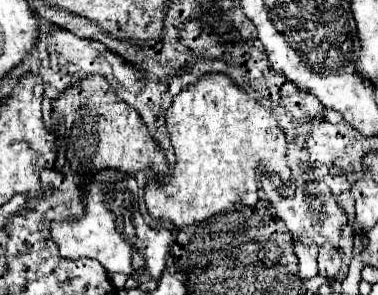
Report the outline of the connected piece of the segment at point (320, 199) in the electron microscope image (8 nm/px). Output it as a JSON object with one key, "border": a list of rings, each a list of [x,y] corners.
{"border":[[[307,182],[305,186],[297,188],[291,198],[283,198],[273,190],[269,196],[269,202],[273,204],[273,208],[277,210],[277,216],[285,222],[291,236],[299,244],[303,244],[303,246],[331,244],[333,248],[337,248],[339,234],[341,234],[343,224],[347,224],[347,218],[323,182]]]}

